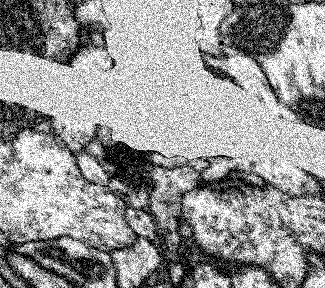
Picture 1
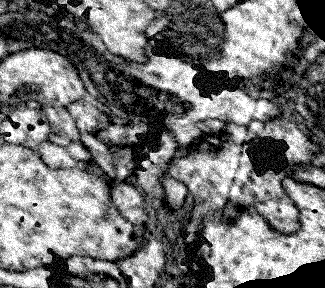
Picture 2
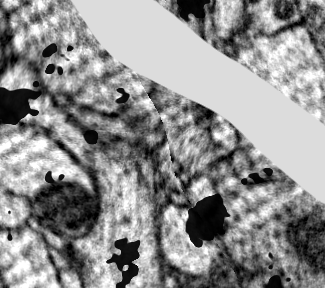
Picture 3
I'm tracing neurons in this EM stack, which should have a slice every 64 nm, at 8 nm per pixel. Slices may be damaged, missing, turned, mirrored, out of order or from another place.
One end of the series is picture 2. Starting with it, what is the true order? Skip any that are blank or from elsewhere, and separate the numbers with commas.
2, 1, 3

